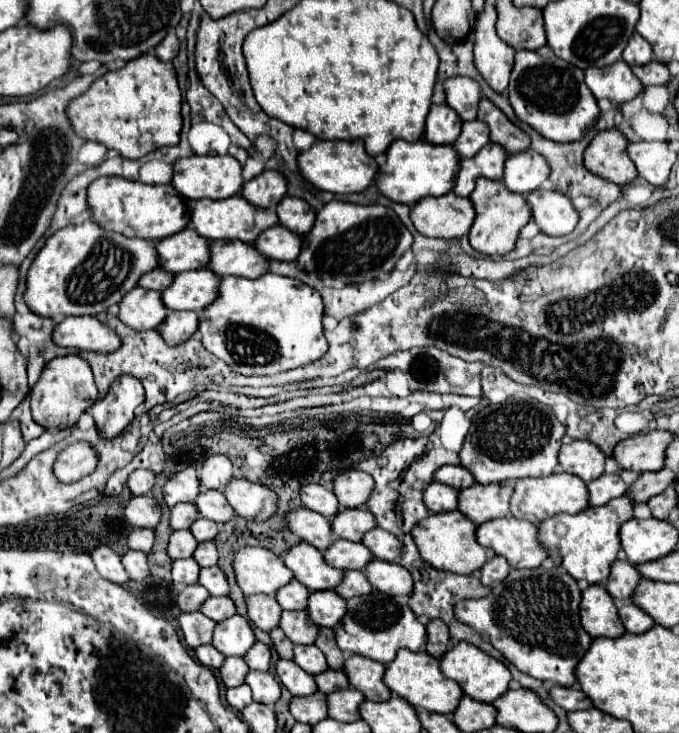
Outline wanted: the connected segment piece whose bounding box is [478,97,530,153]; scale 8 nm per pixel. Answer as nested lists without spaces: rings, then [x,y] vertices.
[[[482,99],[480,101],[480,109],[478,109],[478,119],[488,123],[490,127],[490,141],[500,143],[508,153],[518,153],[518,151],[526,151],[530,147],[530,137],[516,127],[490,99]]]

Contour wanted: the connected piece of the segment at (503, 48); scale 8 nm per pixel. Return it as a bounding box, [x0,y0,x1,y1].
[474,3,516,93]

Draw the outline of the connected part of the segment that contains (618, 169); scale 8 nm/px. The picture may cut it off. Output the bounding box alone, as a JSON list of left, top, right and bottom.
[584,129,638,185]

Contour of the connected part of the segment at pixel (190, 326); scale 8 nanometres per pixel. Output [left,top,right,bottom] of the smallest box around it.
[158,311,198,345]

